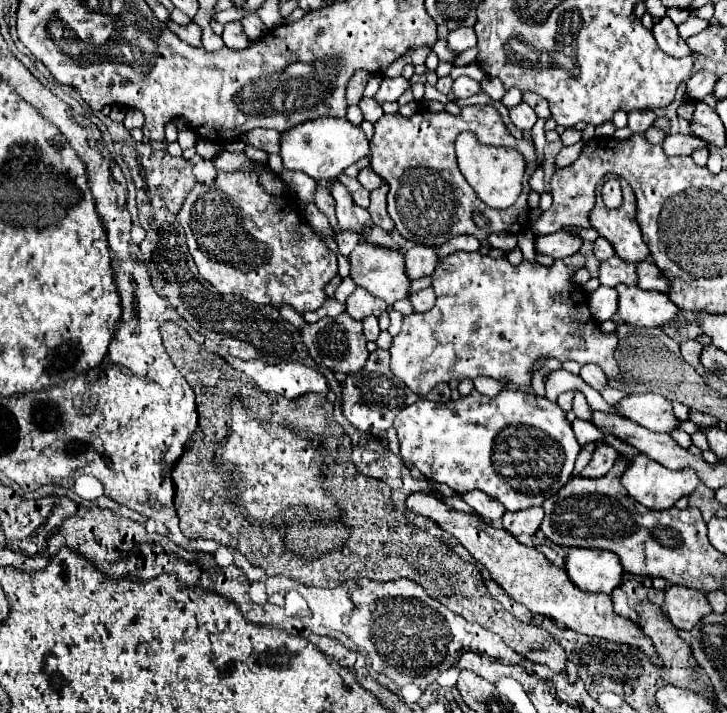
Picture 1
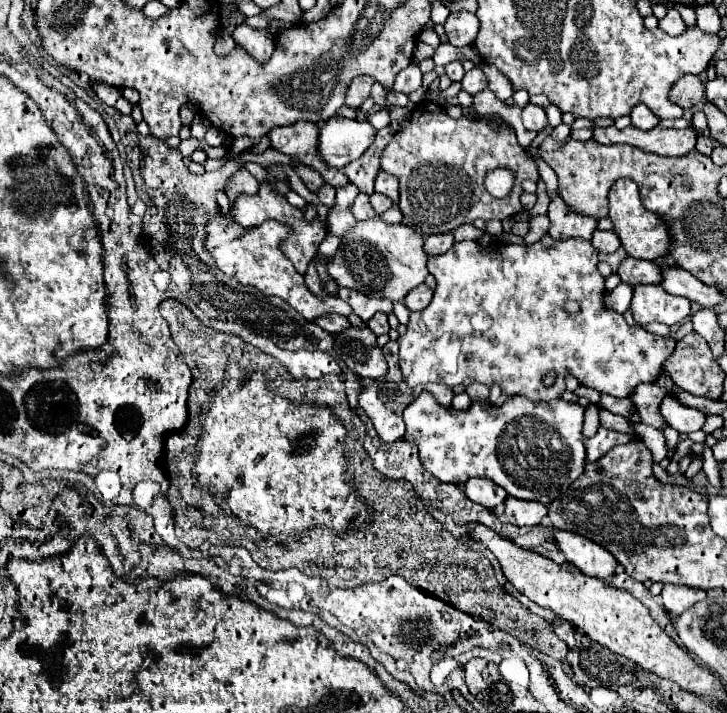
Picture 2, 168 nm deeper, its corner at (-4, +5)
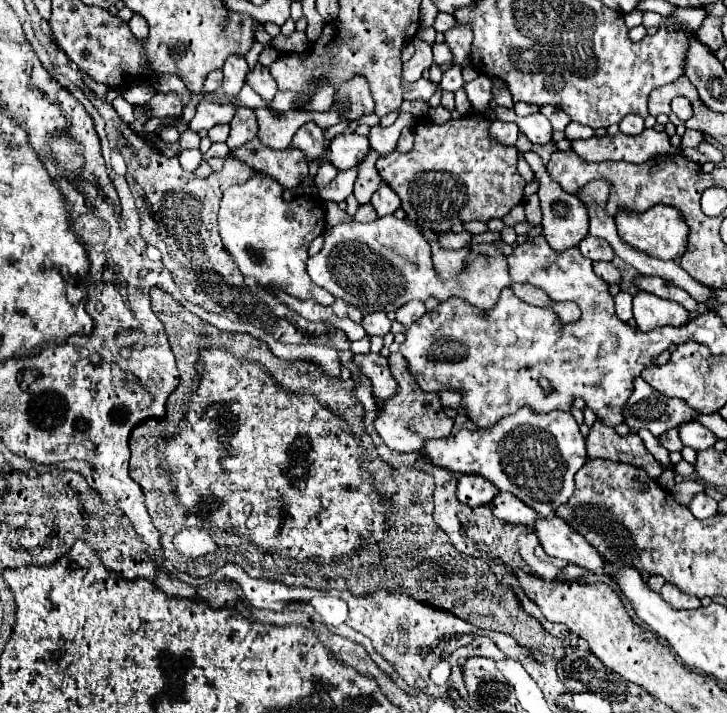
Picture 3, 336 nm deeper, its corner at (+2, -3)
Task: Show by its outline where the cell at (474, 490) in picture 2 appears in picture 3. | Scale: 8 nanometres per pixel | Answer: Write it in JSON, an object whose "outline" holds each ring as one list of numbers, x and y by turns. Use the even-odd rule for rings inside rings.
{"outline":[[462,476,458,480,456,496,462,504,470,504,472,508,488,506,496,494,498,494,496,486,492,486,482,476]]}

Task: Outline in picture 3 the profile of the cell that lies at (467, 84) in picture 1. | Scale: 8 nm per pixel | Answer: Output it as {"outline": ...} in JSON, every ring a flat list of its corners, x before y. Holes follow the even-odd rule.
{"outline":[[480,74,476,80,464,84,466,96,470,100,470,104,478,110,484,112,490,106,490,90,492,90,492,82,486,74]]}

